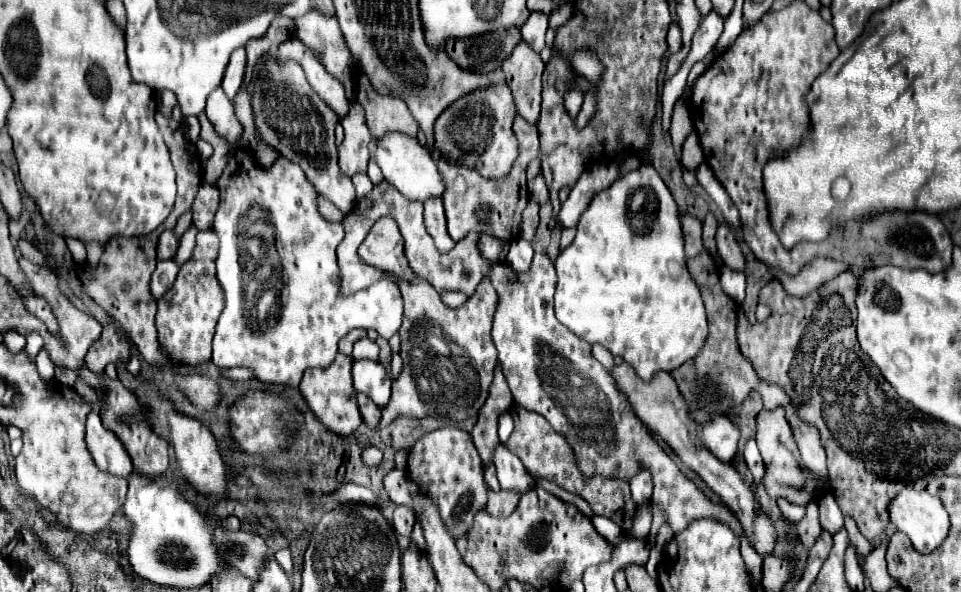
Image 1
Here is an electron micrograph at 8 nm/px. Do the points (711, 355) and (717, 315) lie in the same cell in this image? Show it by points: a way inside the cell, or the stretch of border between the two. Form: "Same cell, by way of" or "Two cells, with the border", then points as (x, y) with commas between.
Same cell, by way of (716, 348), (722, 334)

